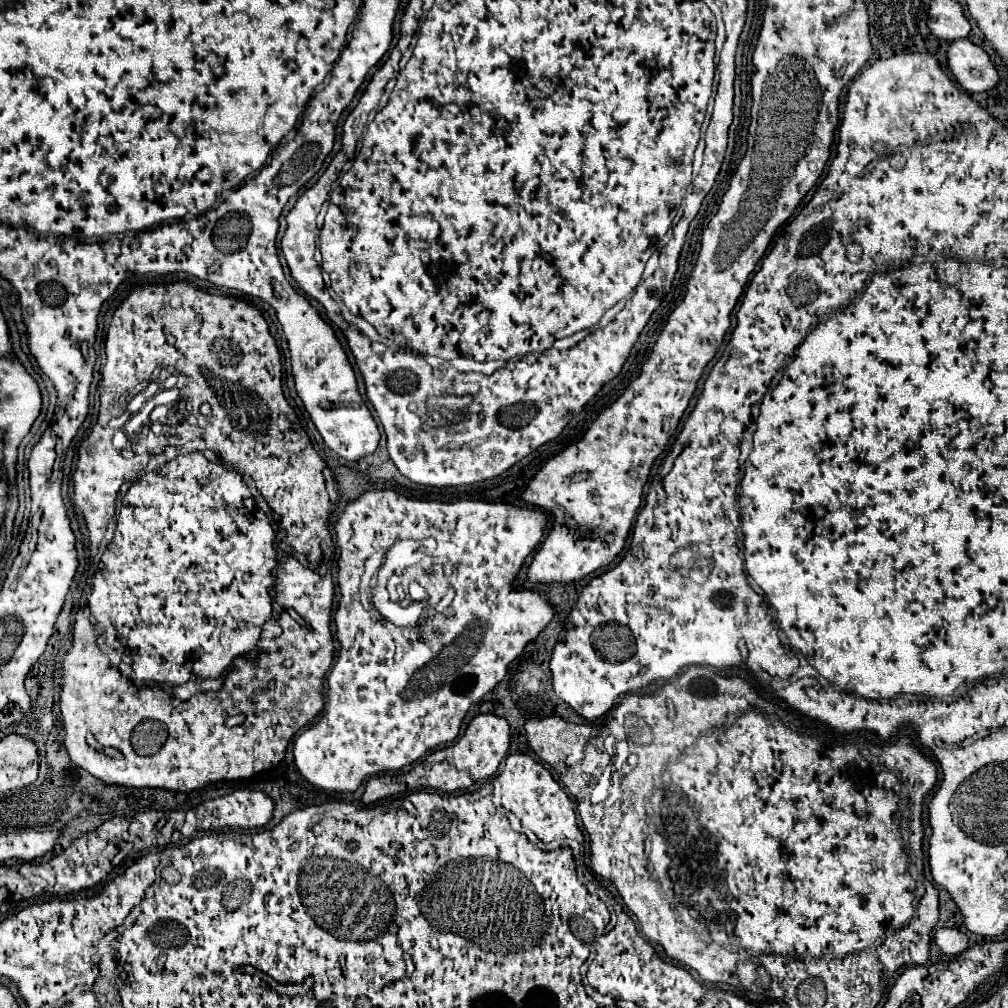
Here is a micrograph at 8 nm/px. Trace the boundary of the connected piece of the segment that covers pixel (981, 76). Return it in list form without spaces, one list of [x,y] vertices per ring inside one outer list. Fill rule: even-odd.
[[[968,38],[952,40],[946,48],[948,68],[966,92],[984,92],[998,84],[1000,76],[990,56]]]

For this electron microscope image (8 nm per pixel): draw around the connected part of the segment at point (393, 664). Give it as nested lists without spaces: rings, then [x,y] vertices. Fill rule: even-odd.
[[[368,490],[344,508],[334,524],[336,542],[340,546],[340,600],[334,616],[340,652],[326,678],[328,702],[320,720],[300,732],[292,746],[294,764],[304,780],[324,790],[354,792],[370,776],[400,770],[416,762],[430,748],[456,740],[468,708],[506,676],[508,664],[522,654],[526,644],[532,642],[554,616],[554,608],[544,594],[516,586],[518,572],[532,548],[540,544],[546,524],[548,514],[540,508],[484,500],[428,501],[406,498],[394,490]],[[428,536],[438,544],[436,556],[450,558],[454,566],[448,578],[448,584],[456,592],[454,600],[442,614],[436,612],[432,618],[426,618],[430,628],[420,624],[418,632],[414,628],[398,628],[392,622],[380,622],[376,612],[364,610],[360,604],[358,584],[364,574],[364,562],[376,550],[388,548],[398,540],[424,540]]]

